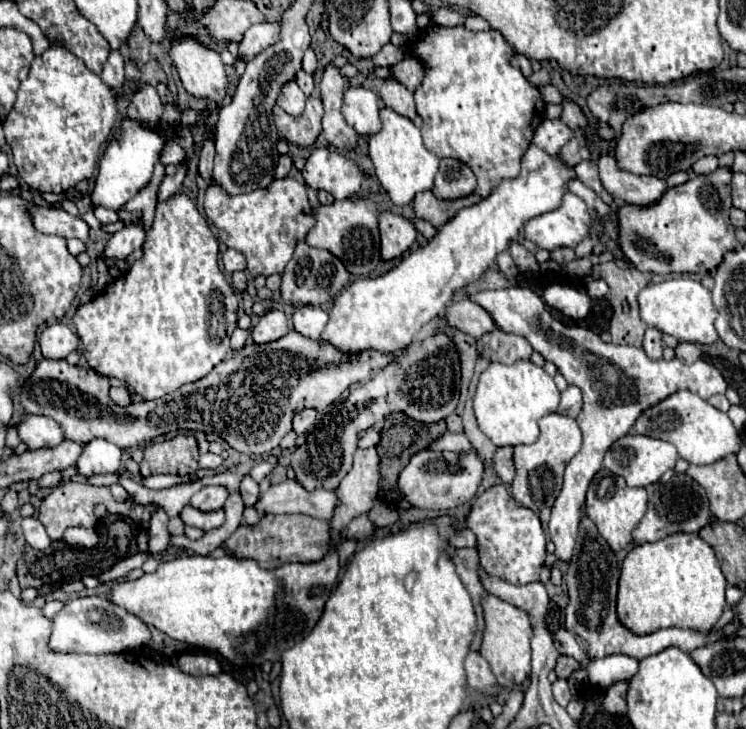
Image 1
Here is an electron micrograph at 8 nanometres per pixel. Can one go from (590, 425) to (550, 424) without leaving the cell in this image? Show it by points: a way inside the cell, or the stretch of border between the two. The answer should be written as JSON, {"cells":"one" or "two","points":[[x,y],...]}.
{"cells":"two","points":[[554,504],[563,488],[565,469],[569,461],[579,452],[582,445],[582,433],[577,425],[576,418]]}

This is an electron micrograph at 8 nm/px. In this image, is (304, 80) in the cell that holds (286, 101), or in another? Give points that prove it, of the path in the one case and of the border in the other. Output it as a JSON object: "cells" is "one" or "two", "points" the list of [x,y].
{"cells":"two","points":[[294,80],[297,82],[297,85],[299,85],[299,87],[303,90],[303,93],[308,98]]}

